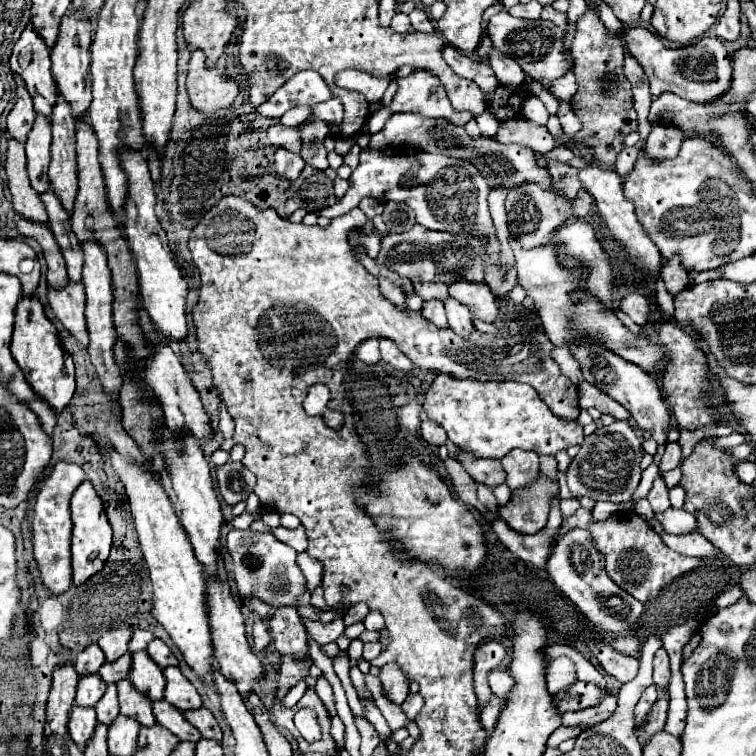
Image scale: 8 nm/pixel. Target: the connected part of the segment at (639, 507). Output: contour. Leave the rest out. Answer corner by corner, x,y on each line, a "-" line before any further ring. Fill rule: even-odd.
642,498
638,501
635,506
634,512
646,521
649,521
654,517
653,509
650,503
648,502
647,498

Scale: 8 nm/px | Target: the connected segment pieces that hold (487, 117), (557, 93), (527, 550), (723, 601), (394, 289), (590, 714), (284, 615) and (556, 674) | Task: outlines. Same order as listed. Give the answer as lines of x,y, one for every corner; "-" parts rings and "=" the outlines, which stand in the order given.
487,110
477,116
477,124
481,128
481,136
485,136
485,138
495,138
497,136
499,122
495,118
491,118
491,114
=
572,69
568,70
563,78
558,78
555,82
543,86
545,86
557,100
563,100
563,102
567,102
567,104
571,104
571,98
573,98
573,94
575,94
575,90
577,90
577,82
575,82
=
559,496
551,502
551,514
549,514
549,522
547,526
537,532
535,536
527,536
527,534
519,534
515,530
509,530
507,524
503,522
493,522
491,528
497,534
497,538
521,560
533,564
535,568
545,570
547,566
547,558
551,556
551,546
555,544
555,538
559,536
559,526
563,522
561,518
561,510
559,510
=
733,586
733,588
729,588
727,592
723,592
719,598
717,598
717,608
725,608
725,606
729,606
729,604
735,604
739,598
741,598
741,590
739,590
739,586
=
379,278
379,286
381,286
381,292
387,298
391,298
395,306
405,308
405,294
403,294
403,290
397,284
393,284
389,278
=
607,696
603,698
603,702
585,708
585,710
577,710
577,712
565,712
563,714
563,724
565,726
593,726
599,722
605,722
617,708
617,698
615,696
=
295,606
277,608
269,620
273,644
281,654
307,654
307,632
=
561,656
555,658
549,668
547,668
547,688
553,696
557,696
559,692
565,692
571,684
577,682
577,674
575,674
575,664

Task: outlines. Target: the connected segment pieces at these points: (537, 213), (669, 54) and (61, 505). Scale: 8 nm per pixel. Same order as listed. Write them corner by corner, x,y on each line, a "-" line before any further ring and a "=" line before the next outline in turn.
525,182
523,186
517,186
513,190
509,190
507,194
507,222
509,228
513,232
513,236
519,240
519,244
523,244
525,248
535,248
543,242
549,242
553,232
563,226
563,222
567,218
583,218
587,216
587,212
591,210
591,202
593,198
585,192
579,190
579,194
575,198
567,198
565,194
557,192
557,190
543,190
539,184
533,182
=
631,28
623,36
625,50
633,54
633,58
643,66
645,74
651,82
651,96
657,98
663,92
673,92
685,100
707,104
715,98
721,98
731,86
731,58
719,38
703,36
697,44
685,48
665,48
659,36
653,36
645,28
=
57,462
49,476
45,478
43,486
37,492
35,506
33,506
33,550
35,550
35,560
37,568
41,572
43,584
53,592
53,594
63,594
71,582
73,582
73,572
71,572
71,514
69,514
69,500
77,486
85,480
85,472
79,464
73,462

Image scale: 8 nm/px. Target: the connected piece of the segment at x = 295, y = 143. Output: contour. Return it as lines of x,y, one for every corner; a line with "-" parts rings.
281,123
271,124
267,128
267,138
270,144
277,148
287,148
291,152
301,150
301,138
299,138
299,126
285,127

